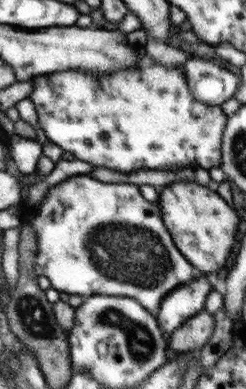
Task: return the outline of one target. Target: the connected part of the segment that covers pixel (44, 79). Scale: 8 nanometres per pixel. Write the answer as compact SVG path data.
M138 47L138 51L141 55L137 63L116 73L68 70L34 77L34 91L28 98L35 105L38 123L47 140L64 152L72 153L76 160L122 174L189 167L209 171L220 167L222 137L227 123L227 115L221 106L206 105L193 98L182 65L166 68L154 62L144 47Z

